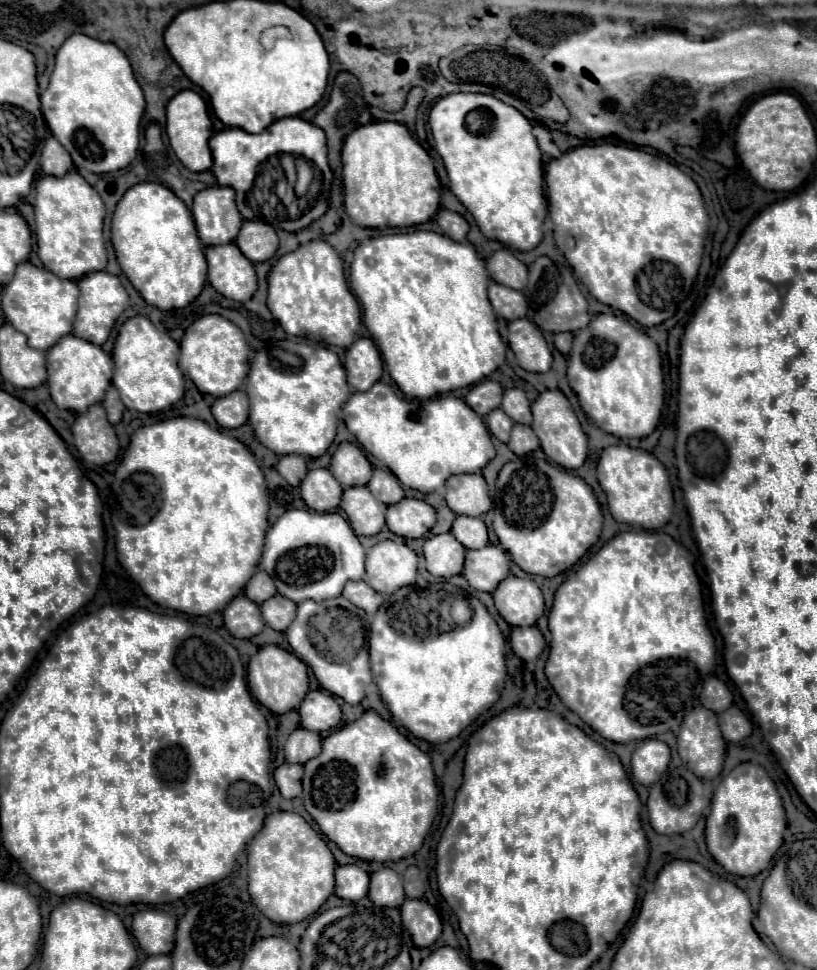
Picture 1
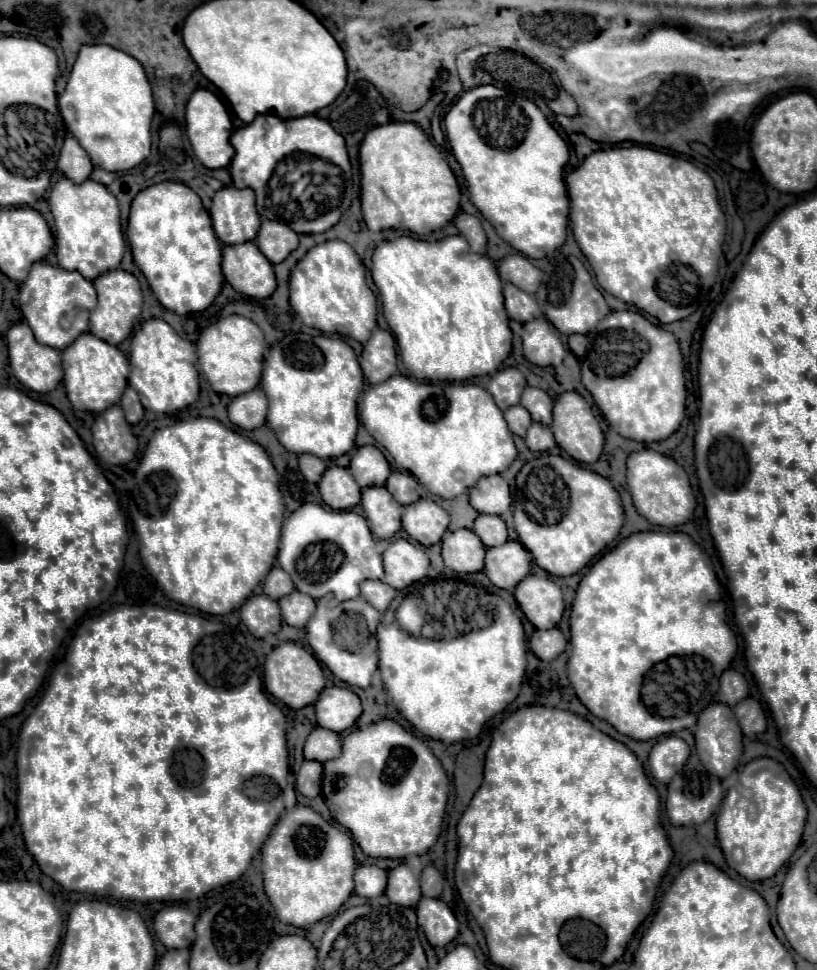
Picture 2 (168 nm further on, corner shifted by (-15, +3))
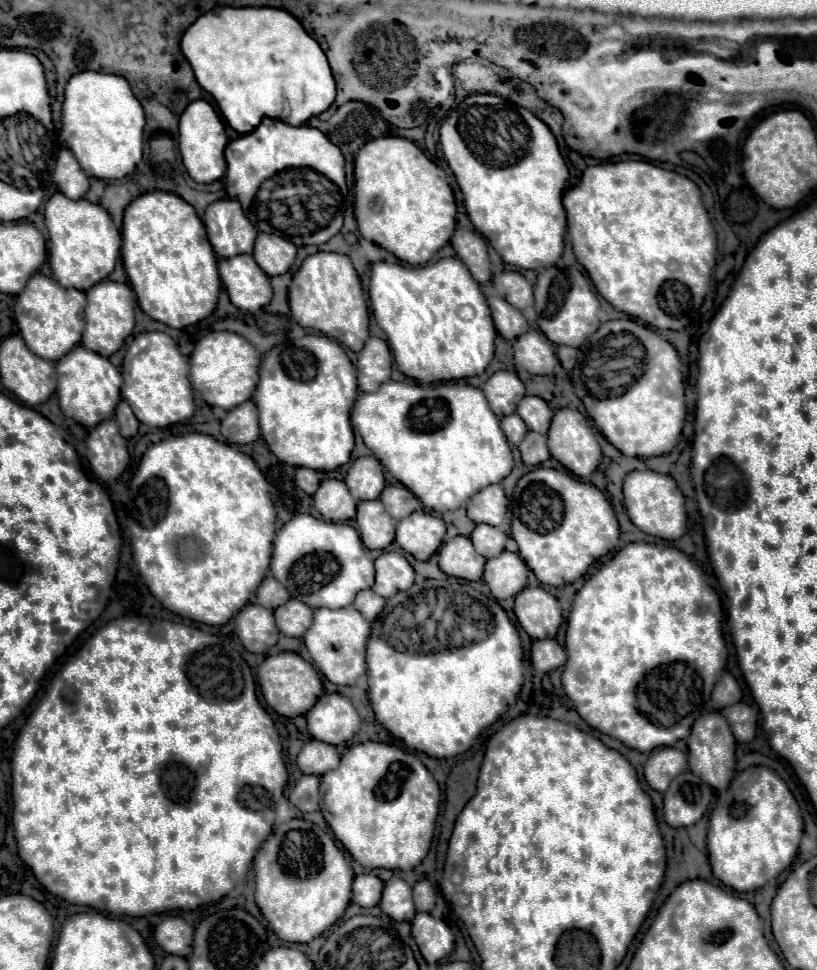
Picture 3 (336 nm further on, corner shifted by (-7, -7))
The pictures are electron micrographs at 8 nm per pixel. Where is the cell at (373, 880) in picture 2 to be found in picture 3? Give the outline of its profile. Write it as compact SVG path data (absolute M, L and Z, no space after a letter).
M358 875L352 885L352 901L360 907L374 907L382 897L384 883L376 875Z

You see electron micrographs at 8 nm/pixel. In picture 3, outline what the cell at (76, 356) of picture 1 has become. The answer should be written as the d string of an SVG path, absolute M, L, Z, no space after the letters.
M76 345L68 355L64 355L56 363L56 373L58 373L56 393L60 409L64 411L66 417L74 419L84 427L96 427L100 421L110 419L110 415L114 415L114 409L120 401L122 375L106 357L100 357L98 353L92 353L90 349Z

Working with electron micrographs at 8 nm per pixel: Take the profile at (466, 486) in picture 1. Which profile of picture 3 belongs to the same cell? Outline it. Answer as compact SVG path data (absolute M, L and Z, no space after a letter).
M488 485L486 489L478 491L466 505L468 517L474 523L488 523L488 525L500 525L504 521L508 499L504 495L502 485Z

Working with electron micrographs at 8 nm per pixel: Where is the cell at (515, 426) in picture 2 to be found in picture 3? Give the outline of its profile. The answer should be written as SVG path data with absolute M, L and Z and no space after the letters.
M512 413L508 417L502 417L500 425L502 425L502 431L504 431L506 439L510 443L514 443L514 445L518 445L524 439L526 431L528 431L528 427L524 425L524 421L520 421L520 417L516 413Z

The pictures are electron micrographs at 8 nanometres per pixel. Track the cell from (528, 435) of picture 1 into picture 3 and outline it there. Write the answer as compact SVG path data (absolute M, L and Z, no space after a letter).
M528 431L524 441L518 445L518 449L526 465L540 465L550 459L550 451L546 447L546 435L540 435L540 433Z

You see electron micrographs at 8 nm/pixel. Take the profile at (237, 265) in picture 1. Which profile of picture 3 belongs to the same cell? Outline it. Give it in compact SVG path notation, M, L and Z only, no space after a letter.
M236 255L218 261L220 279L226 285L230 301L248 313L266 307L272 299L270 277L256 265L252 255Z

